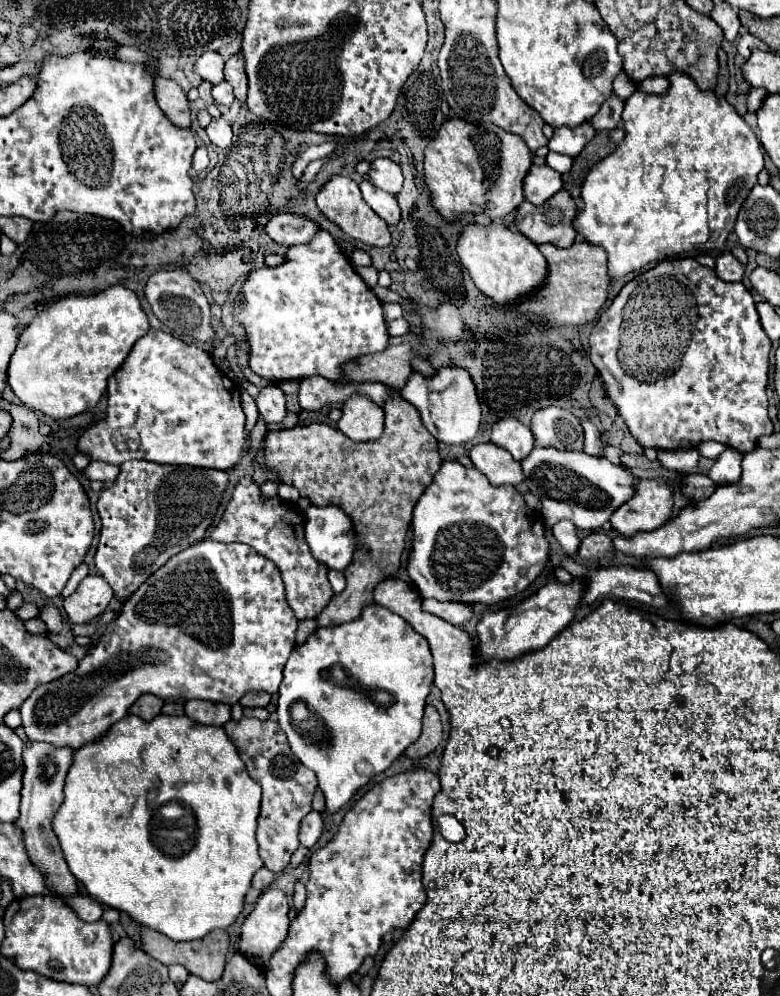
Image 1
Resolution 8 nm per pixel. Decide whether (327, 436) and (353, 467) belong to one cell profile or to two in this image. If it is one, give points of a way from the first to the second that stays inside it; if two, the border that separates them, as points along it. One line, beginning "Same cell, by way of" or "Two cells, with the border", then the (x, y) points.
Same cell, by way of (338, 457)

